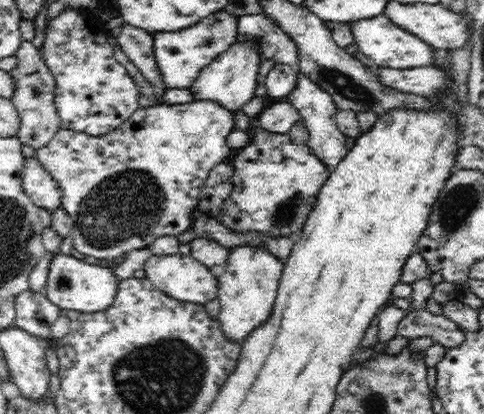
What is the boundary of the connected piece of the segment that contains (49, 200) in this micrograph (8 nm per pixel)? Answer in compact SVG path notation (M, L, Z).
M35 156L34 158L24 157L21 182L21 188L24 189L25 194L28 194L28 198L32 199L32 202L40 209L52 211L61 207L62 190L60 190L60 185L56 184L54 176L43 167L43 164Z

